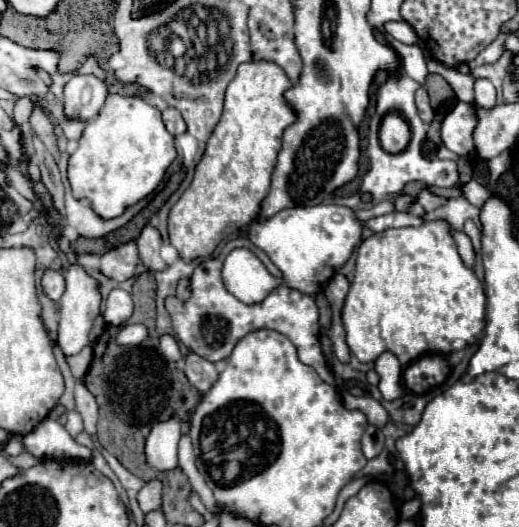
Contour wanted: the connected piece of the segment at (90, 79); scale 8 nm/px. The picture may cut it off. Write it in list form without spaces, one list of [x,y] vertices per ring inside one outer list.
[[[75,75],[65,85],[65,113],[73,119],[91,119],[99,113],[109,91],[95,75]]]

